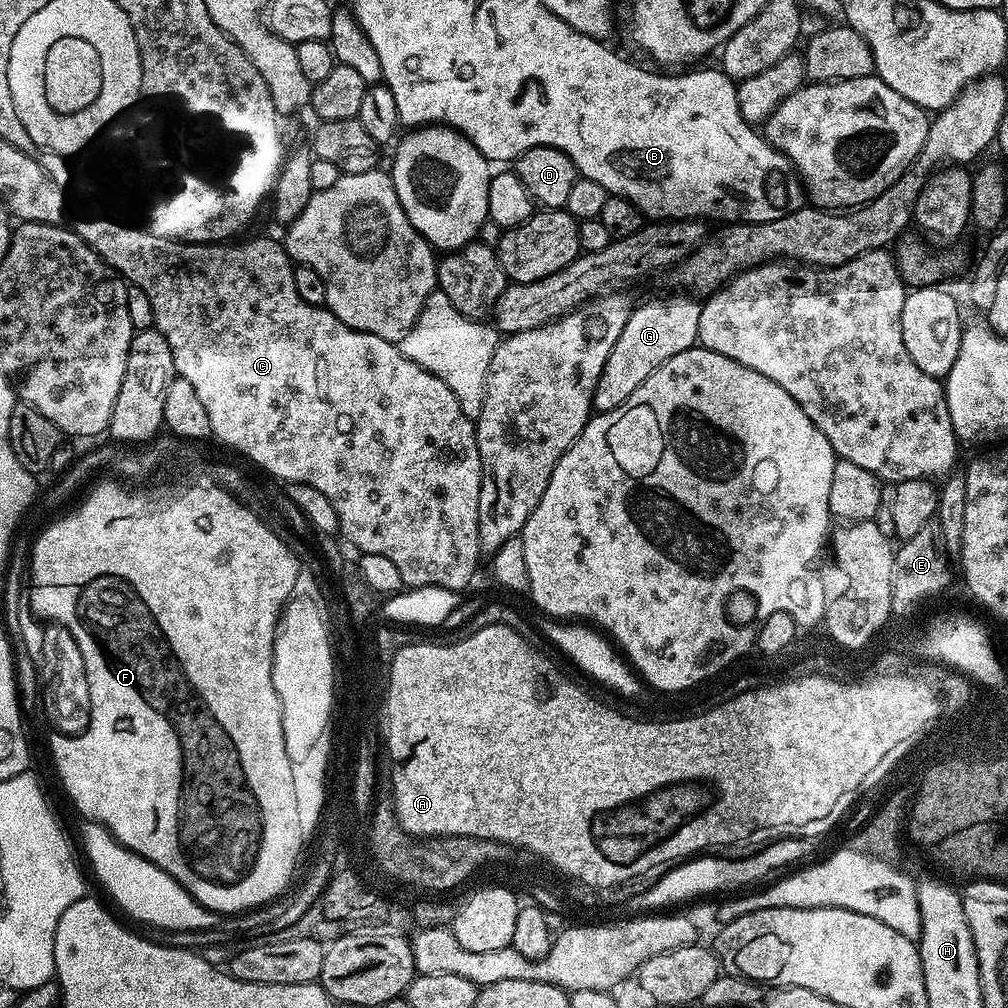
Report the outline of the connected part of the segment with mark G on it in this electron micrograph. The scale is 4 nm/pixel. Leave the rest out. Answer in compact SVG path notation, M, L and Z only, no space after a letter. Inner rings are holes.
M680 295L684 296L676 296L673 300L648 300L633 307L626 326L622 326L622 334L618 334L618 342L614 342L614 350L610 350L610 358L606 358L606 366L602 366L596 387L592 389L592 407L596 412L609 412L622 406L658 366L670 362L674 354L697 347L702 304L691 300L696 299L691 295Z

